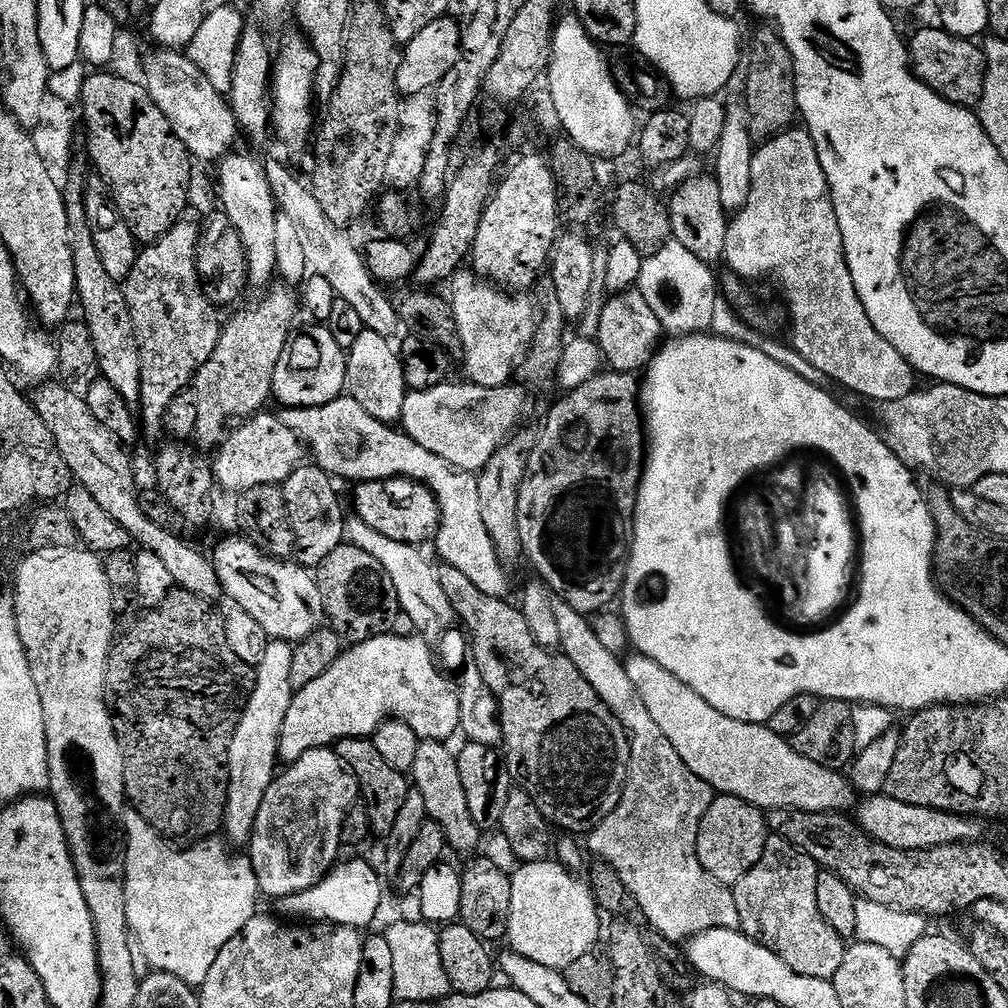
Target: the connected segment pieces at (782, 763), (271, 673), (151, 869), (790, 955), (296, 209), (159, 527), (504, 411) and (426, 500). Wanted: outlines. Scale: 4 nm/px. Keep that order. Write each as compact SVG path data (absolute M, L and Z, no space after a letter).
M629 655L624 669L642 702L646 702L650 718L658 722L662 734L670 738L670 746L678 750L678 758L717 793L737 796L761 810L797 808L803 812L840 812L851 806L854 789L843 771L802 758L785 737L774 734L763 724L726 718L726 714L714 710L710 702L694 694L690 686L650 658Z
M269 639L262 662L254 668L256 681L252 697L240 715L240 725L238 730L234 730L234 738L230 742L228 797L224 807L222 832L233 845L247 845L251 841L262 798L266 798L266 790L270 790L272 781L278 775L276 764L280 754L280 731L282 722L286 722L286 710L290 710L294 695L290 686L292 650L293 645L289 641Z
M131 810L124 813L124 838L128 841L126 918L134 943L142 946L149 969L174 974L174 978L182 978L182 982L202 986L206 982L206 974L210 974L210 966L214 966L214 958L222 954L222 946L226 946L226 942L230 942L230 938L234 938L234 934L238 934L242 926L257 915L256 899L261 899L262 893L251 855L231 856L229 845L220 838L201 840L181 850L153 830L142 814Z
M769 835L766 842L766 850L762 858L750 869L750 871L733 885L735 905L738 908L740 927L745 936L766 946L794 974L806 974L806 978L822 978L833 980L838 974L838 966L842 966L842 958L846 951L846 942L822 918L822 910L818 910L818 874L821 869L813 862L805 852L798 850L790 842L786 842L781 836Z
M265 159L263 166L277 207L290 214L290 219L298 229L309 269L326 278L339 299L350 302L350 306L361 316L367 331L377 332L389 338L395 337L396 327L399 329L402 324L400 313L397 305L388 301L387 294L383 292L385 289L373 278L365 253L356 249L355 242L347 236L349 233L345 229L332 224L330 218L326 218L322 205L318 203L318 198L314 198L305 181L303 184L286 165L279 164L276 160Z
M44 382L37 388L40 389L34 395L34 407L42 422L46 422L62 458L70 465L71 479L92 495L94 502L98 502L98 506L102 506L102 510L106 510L106 514L110 514L110 518L114 518L114 522L118 522L118 526L130 534L133 542L140 548L153 551L169 568L177 588L185 588L203 600L219 601L222 589L215 563L209 557L207 560L198 549L191 548L186 541L179 540L174 533L168 532L172 530L165 525L146 518L140 505L142 488L136 485L136 472L128 457L129 449L94 418L85 397L80 392L71 392L68 389L71 387L60 382Z
M445 382L430 390L409 391L404 403L402 430L430 454L446 458L462 472L478 474L494 454L521 427L528 396L509 382L502 388L487 388L471 382Z
M391 476L388 480L361 480L355 485L352 492L352 504L356 507L355 517L370 530L378 530L386 538L394 542L402 542L413 546L424 546L424 543L435 541L436 532L440 529L440 503L433 492L425 484L411 480L405 476Z

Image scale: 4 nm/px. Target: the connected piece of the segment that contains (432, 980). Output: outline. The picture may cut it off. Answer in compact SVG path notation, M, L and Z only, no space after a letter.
M400 920L386 929L386 935L394 957L394 990L397 1001L409 1000L428 1006L449 995L452 984L446 978L446 966L442 966L439 931L427 922L416 920Z

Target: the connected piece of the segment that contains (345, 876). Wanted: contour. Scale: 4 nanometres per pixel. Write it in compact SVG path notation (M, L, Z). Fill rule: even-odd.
M346 860L337 863L336 867L310 890L302 890L293 896L279 897L275 901L275 911L281 917L295 918L300 922L323 922L367 929L367 924L374 923L380 912L380 903L384 900L384 884L380 881L379 874L366 861Z

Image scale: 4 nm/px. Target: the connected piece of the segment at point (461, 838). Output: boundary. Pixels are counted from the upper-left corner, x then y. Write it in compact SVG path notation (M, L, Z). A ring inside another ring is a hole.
M424 742L418 750L418 758L414 758L414 766L410 773L411 783L425 798L427 819L444 827L444 836L448 839L448 848L456 852L475 853L480 844L482 830L470 818L470 805L466 803L466 790L462 790L462 777L458 775L456 752L448 749L444 742Z

